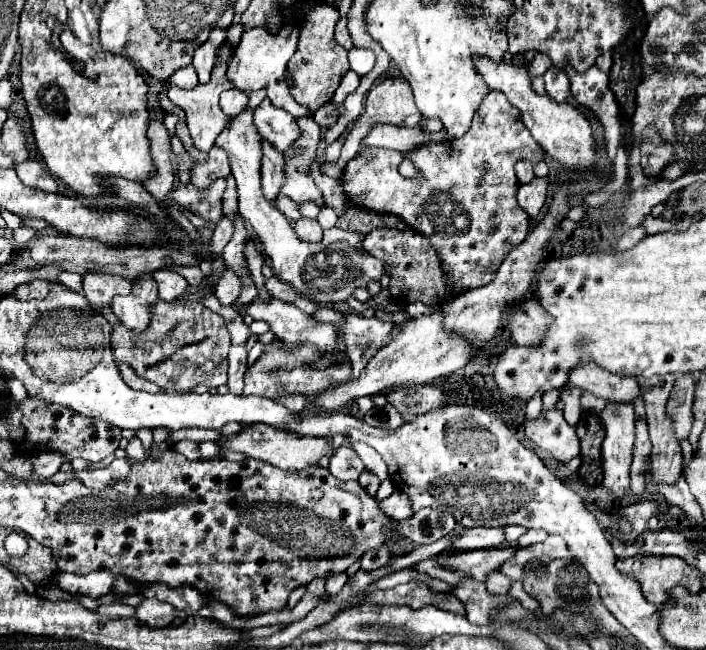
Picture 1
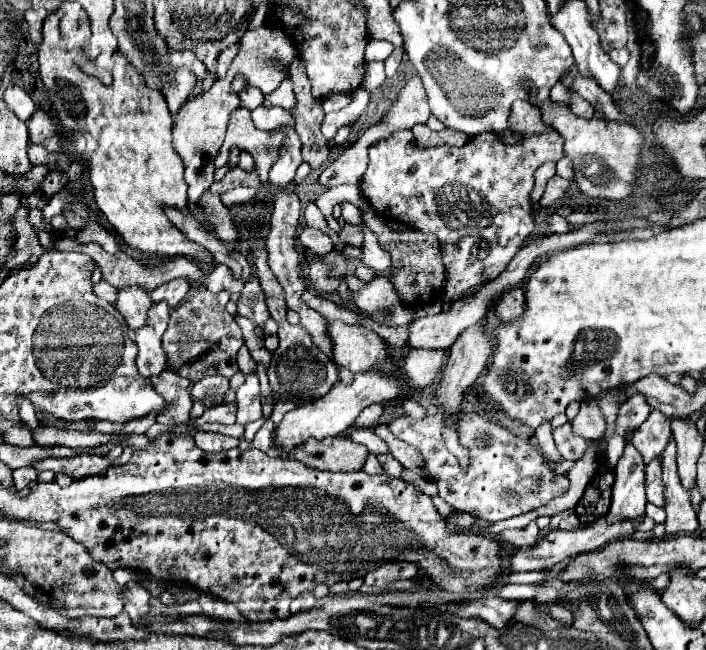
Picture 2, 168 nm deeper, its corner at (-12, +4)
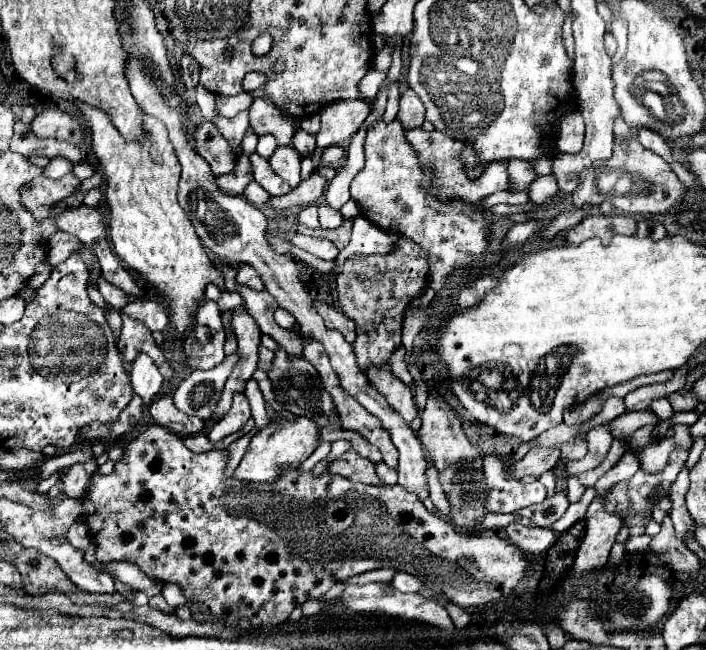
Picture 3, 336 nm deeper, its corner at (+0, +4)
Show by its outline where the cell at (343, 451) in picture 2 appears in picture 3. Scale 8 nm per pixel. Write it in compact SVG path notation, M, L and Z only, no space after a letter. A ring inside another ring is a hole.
M348 451L348 457L340 457L336 461L330 463L330 473L352 479L352 481L360 481L360 483L368 483L368 485L384 485L384 481L380 481L380 477L376 475L376 465L364 457L360 457L356 451Z

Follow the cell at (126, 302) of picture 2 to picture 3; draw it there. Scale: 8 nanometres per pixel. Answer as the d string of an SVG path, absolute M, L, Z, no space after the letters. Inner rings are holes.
M122 315L122 321L124 321L124 327L122 327L122 335L120 335L118 347L120 347L124 363L132 363L132 361L136 361L138 353L146 353L146 355L152 357L152 361L160 369L160 373L164 377L164 385L170 385L174 371L166 363L166 359L162 355L162 349L156 347L152 333L144 327L144 323L134 321L128 315Z

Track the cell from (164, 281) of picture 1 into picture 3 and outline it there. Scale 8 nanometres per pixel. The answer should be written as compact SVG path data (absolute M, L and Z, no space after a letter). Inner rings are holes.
M138 299L128 303L122 313L126 313L128 317L142 321L150 331L164 331L168 325L168 311L166 307L160 303L160 299Z

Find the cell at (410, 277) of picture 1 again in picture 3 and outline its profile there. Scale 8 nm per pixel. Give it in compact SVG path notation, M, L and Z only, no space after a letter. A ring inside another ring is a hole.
M404 237L394 253L352 257L344 263L342 273L336 277L336 291L342 311L356 323L354 355L362 373L368 367L388 363L390 355L402 343L402 311L424 287L428 277L428 253Z

